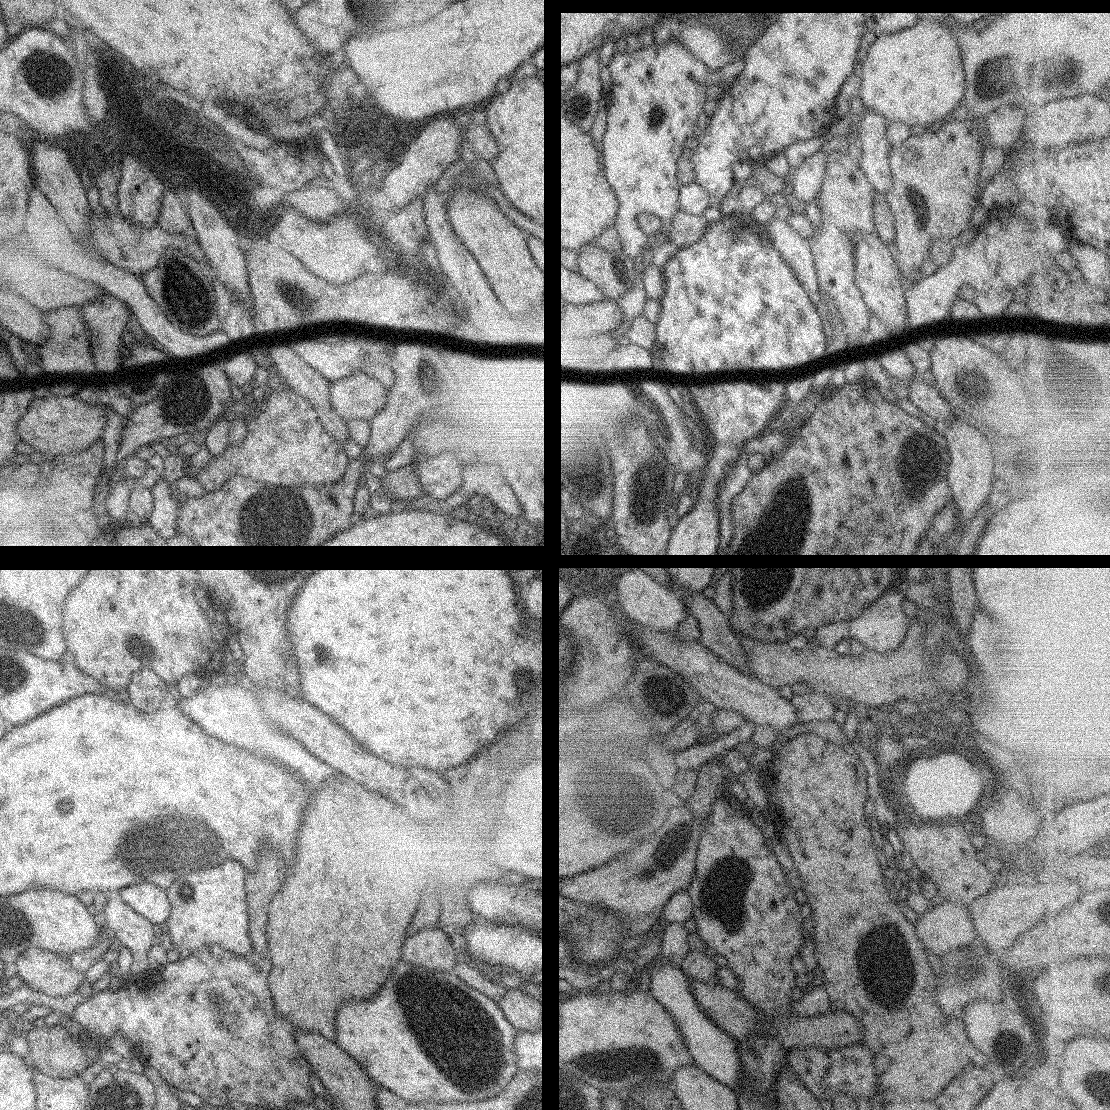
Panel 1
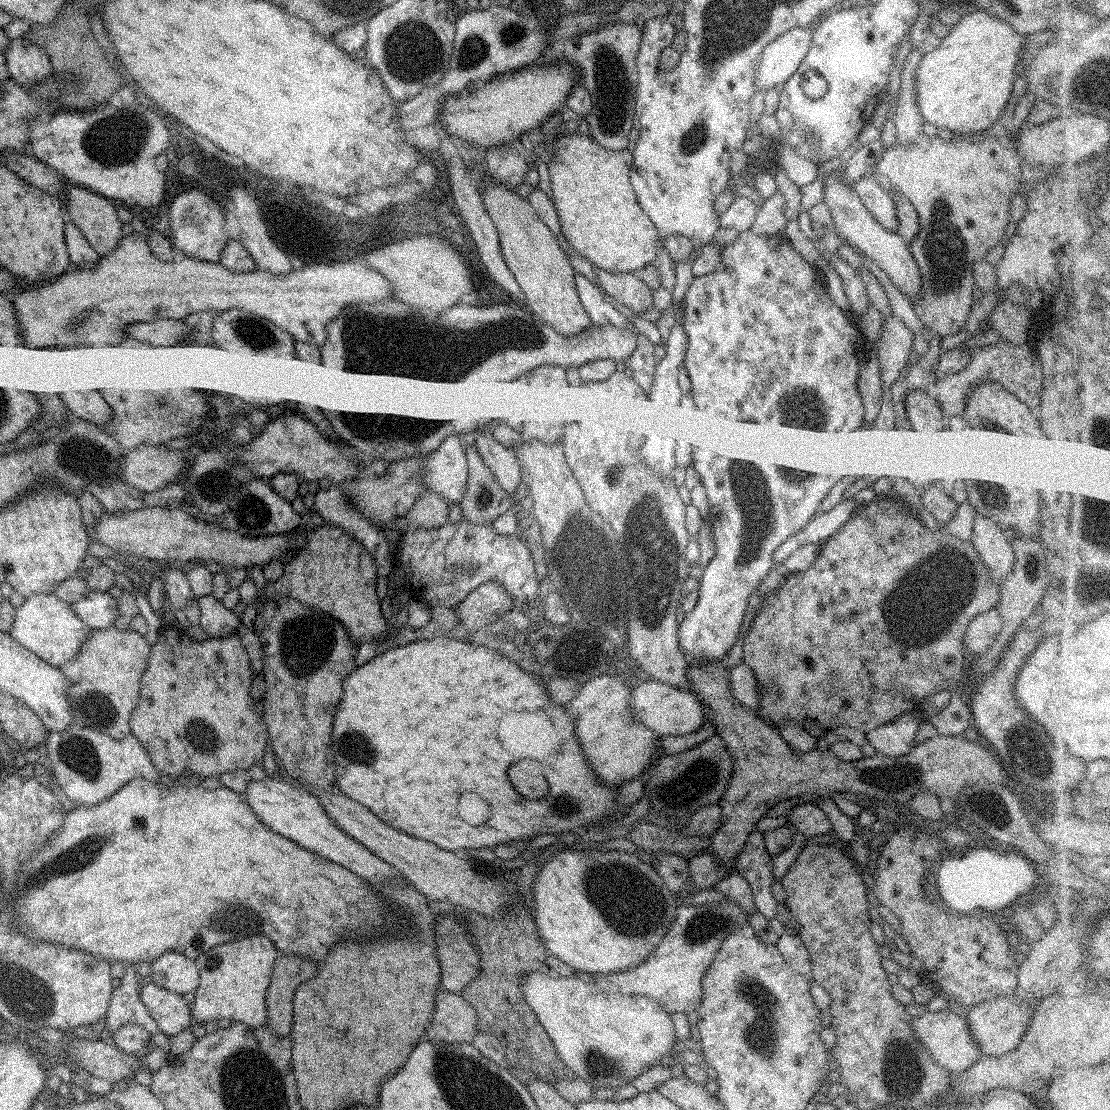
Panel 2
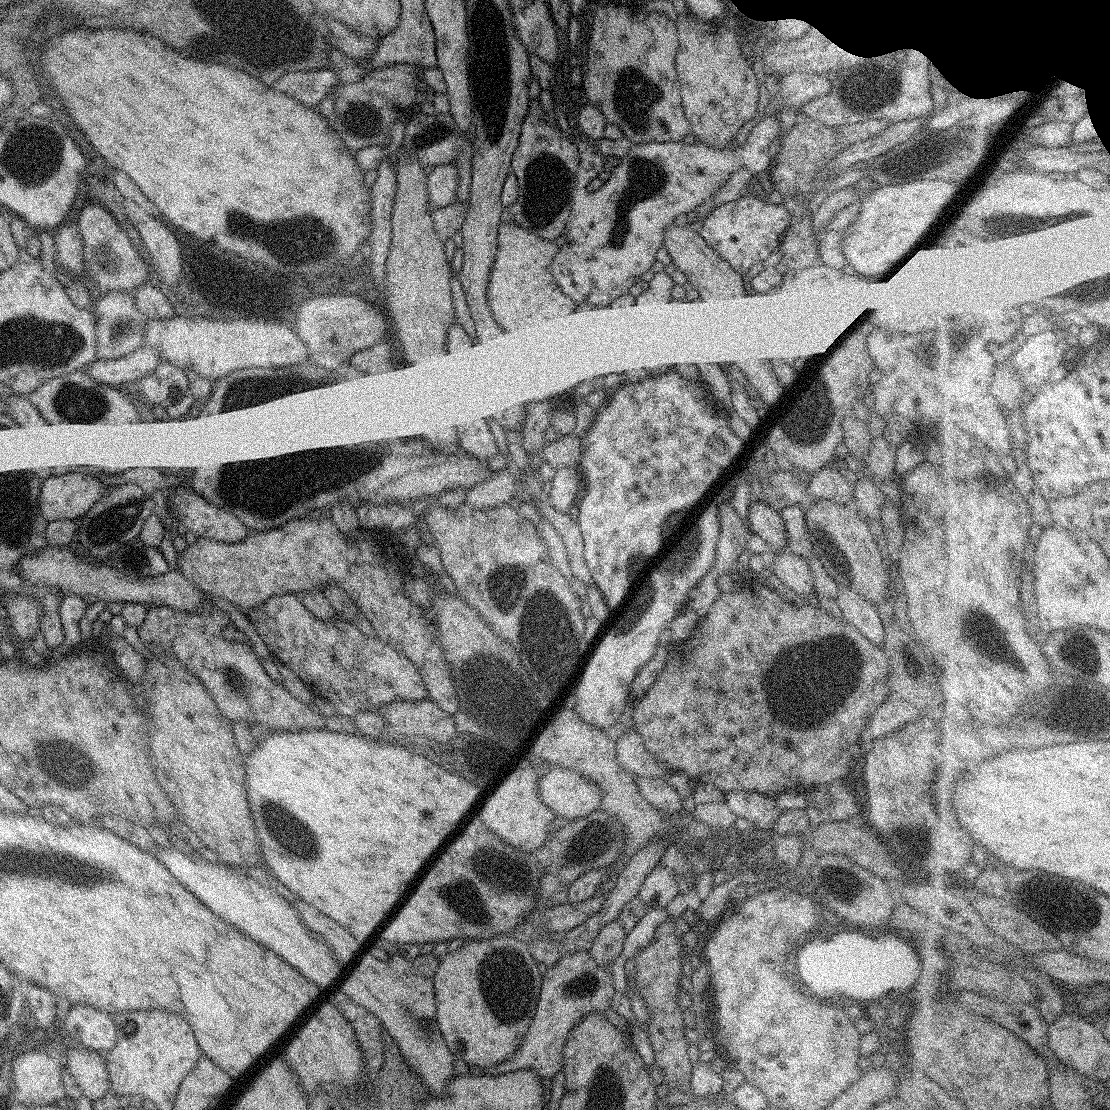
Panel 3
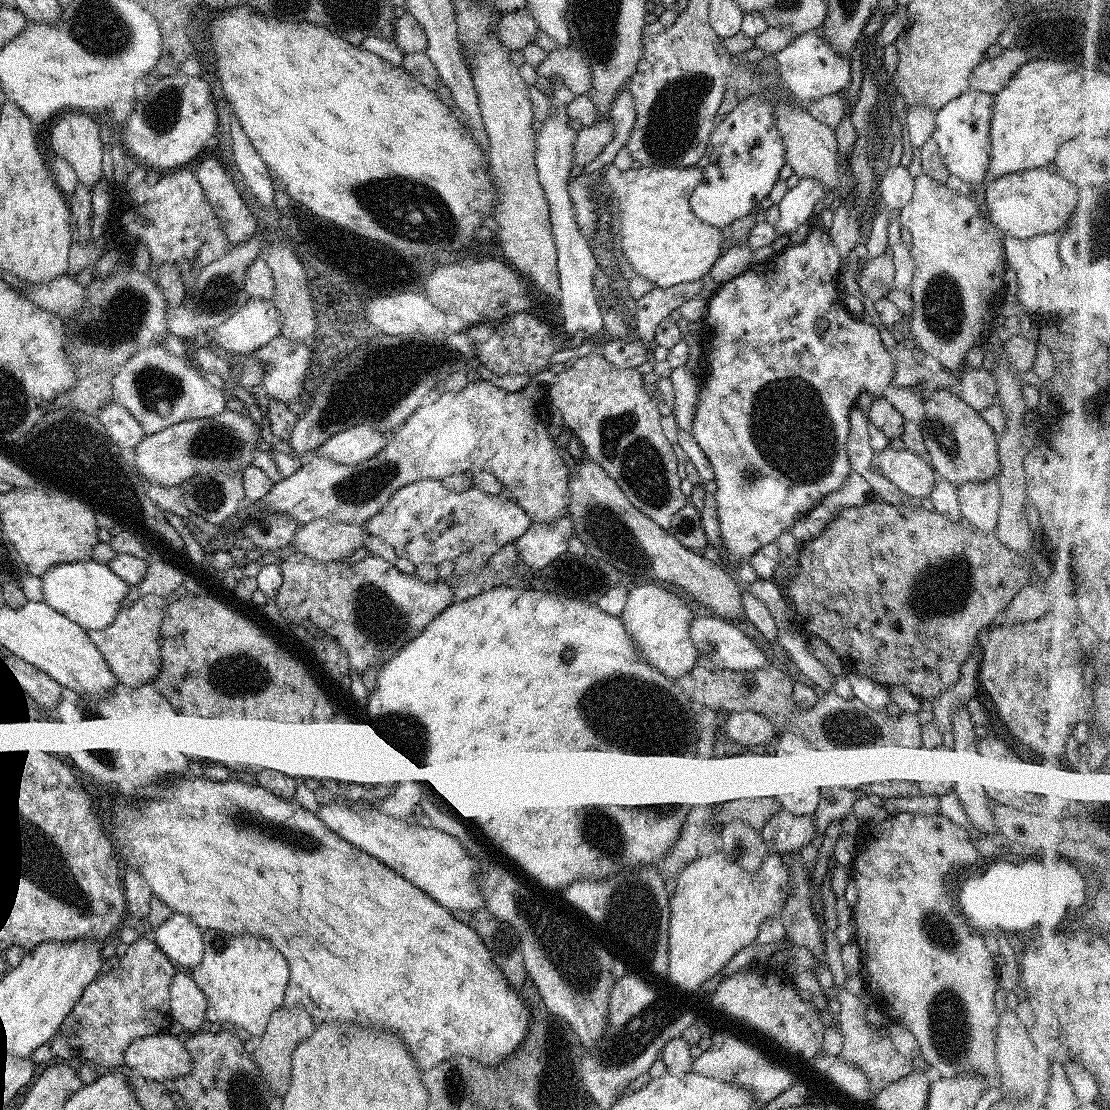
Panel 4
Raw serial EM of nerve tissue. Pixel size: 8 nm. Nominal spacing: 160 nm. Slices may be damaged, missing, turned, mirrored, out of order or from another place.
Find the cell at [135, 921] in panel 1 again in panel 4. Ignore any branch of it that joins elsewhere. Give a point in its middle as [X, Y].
[188, 1005]

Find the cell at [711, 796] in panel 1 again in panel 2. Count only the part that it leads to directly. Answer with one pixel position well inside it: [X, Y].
[767, 770]

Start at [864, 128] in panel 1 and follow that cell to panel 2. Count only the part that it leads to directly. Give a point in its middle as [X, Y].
[909, 122]

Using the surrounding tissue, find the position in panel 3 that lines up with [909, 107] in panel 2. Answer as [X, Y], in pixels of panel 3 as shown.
[810, 254]

